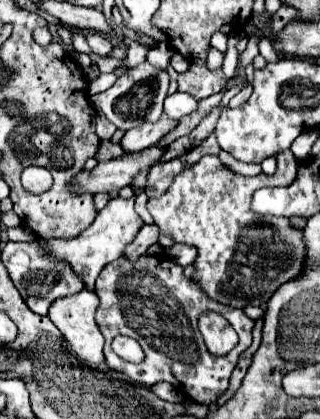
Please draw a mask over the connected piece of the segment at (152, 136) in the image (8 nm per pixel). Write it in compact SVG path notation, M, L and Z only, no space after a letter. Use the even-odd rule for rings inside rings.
M166 115L160 117L160 121L156 123L150 123L150 125L140 125L138 129L130 129L124 133L122 141L120 141L120 147L124 153L136 153L136 151L142 151L150 145L156 145L168 131L172 131L176 127L178 121L174 119L168 119Z

